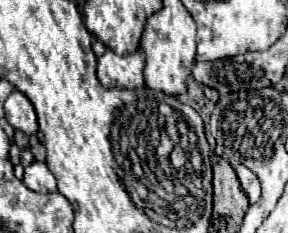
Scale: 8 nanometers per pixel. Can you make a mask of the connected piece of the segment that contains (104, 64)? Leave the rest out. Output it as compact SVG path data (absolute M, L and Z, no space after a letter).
M107 49L99 57L97 77L101 85L109 89L137 89L143 87L143 69L145 69L143 51L117 55L111 49Z

